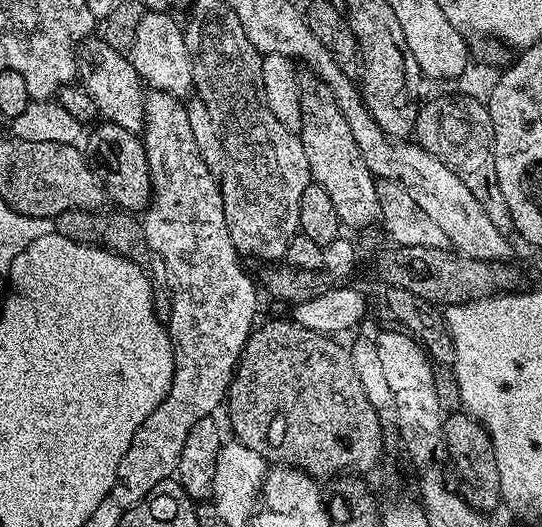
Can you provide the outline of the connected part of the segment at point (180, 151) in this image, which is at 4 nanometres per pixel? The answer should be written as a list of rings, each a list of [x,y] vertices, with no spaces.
[[[154,89],[146,92],[143,108],[143,130],[141,138],[149,161],[151,174],[151,204],[142,212],[141,222],[148,252],[163,262],[167,270],[167,283],[175,296],[171,299],[171,320],[165,326],[171,332],[171,343],[175,346],[175,372],[169,393],[153,413],[137,429],[121,465],[117,465],[117,477],[113,481],[110,497],[122,509],[137,505],[161,481],[172,478],[179,470],[181,449],[185,437],[197,421],[210,419],[215,410],[224,406],[239,354],[247,344],[256,326],[255,310],[259,307],[259,295],[255,283],[243,272],[241,256],[236,251],[225,225],[225,209],[221,183],[213,176],[212,168],[198,153],[194,143],[193,129],[189,129],[186,106],[176,96],[166,95]]]

